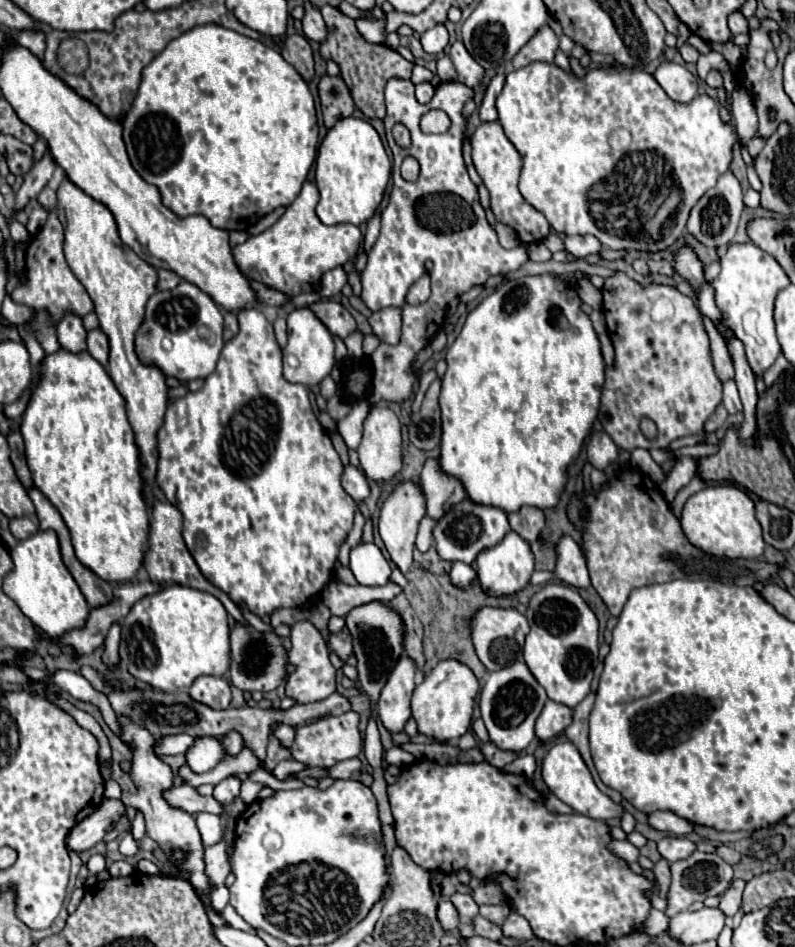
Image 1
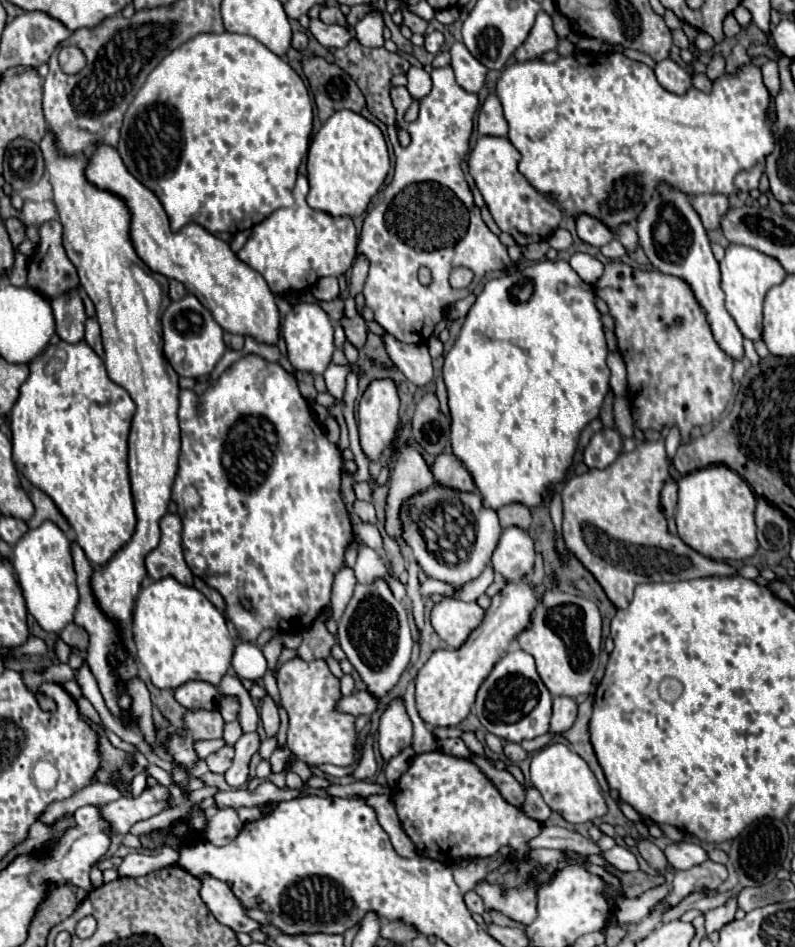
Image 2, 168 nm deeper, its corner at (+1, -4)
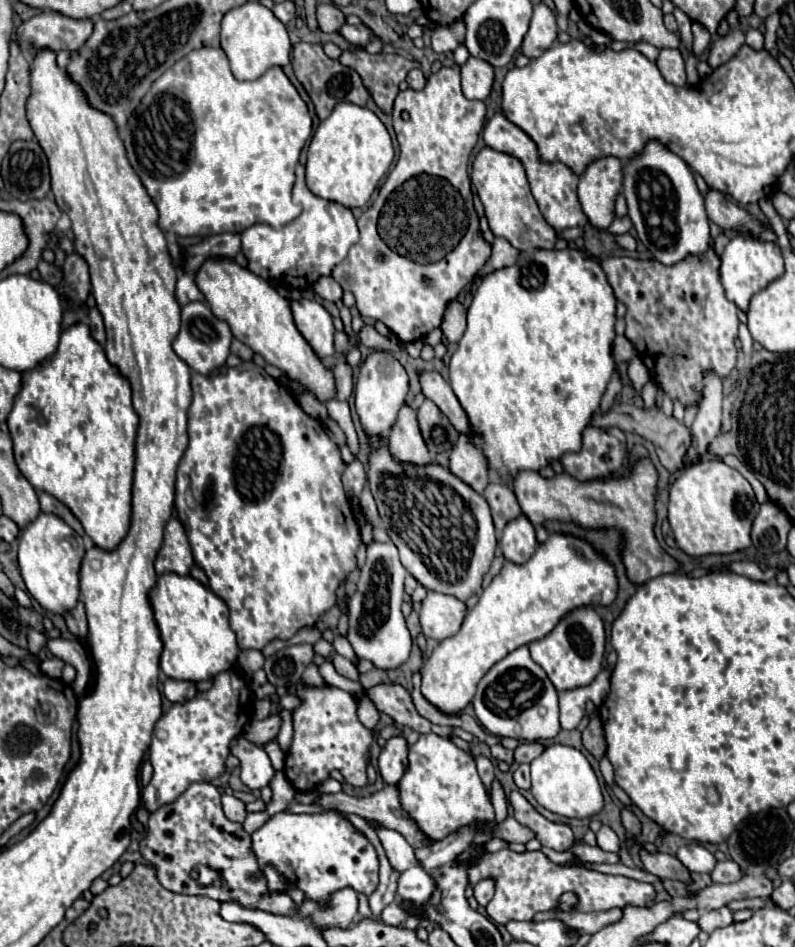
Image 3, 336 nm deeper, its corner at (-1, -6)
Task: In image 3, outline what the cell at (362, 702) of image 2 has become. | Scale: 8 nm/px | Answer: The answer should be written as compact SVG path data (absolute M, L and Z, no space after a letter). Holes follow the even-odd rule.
M383 682L377 686L371 686L369 690L365 690L365 694L369 696L369 700L375 704L375 708L381 714L391 716L395 722L405 724L413 730L417 730L419 734L437 734L441 738L453 738L453 726L437 726L431 724L429 720L421 718L411 702L411 694L395 682Z

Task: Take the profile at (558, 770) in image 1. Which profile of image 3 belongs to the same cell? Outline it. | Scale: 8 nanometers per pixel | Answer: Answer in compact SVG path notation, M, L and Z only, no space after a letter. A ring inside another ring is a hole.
M551 744L531 762L531 794L543 808L567 818L591 818L605 806L589 760L577 748L565 744Z

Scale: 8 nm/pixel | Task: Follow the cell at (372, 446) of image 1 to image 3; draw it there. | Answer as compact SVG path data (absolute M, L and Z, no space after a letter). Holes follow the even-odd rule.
M373 352L361 364L355 386L355 408L367 436L381 436L391 430L391 424L395 424L399 408L405 404L407 390L409 390L409 378L403 366L389 352Z

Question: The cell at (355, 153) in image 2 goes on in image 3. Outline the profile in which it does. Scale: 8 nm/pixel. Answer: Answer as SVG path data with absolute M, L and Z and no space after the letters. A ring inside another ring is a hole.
M337 104L329 118L315 130L307 150L307 188L325 200L347 208L361 208L369 202L379 180L393 162L393 142L385 124L367 108Z

